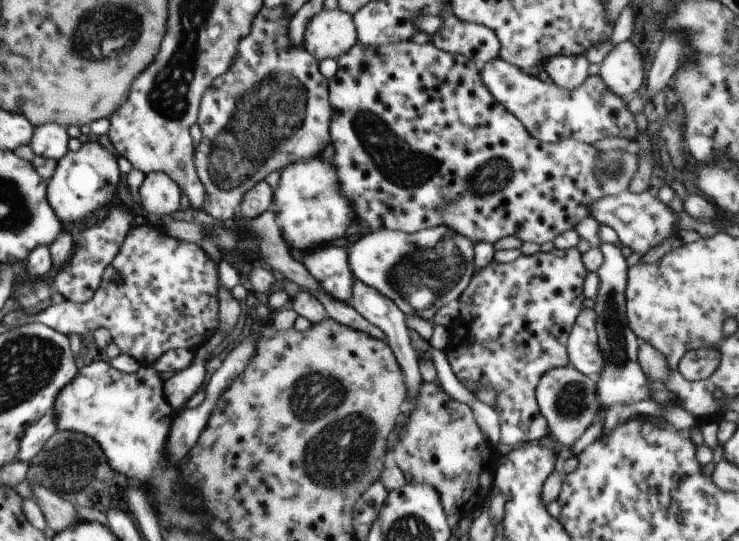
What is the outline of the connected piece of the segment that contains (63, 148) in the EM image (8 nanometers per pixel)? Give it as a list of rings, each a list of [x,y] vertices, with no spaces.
[[[58,123],[38,125],[29,145],[36,157],[59,161],[69,150],[67,127]]]

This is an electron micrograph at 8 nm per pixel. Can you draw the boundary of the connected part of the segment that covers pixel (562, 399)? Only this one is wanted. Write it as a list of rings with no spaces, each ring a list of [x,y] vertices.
[[[569,363],[565,367],[546,372],[538,381],[535,396],[540,412],[548,422],[552,438],[564,446],[573,446],[596,421],[596,416],[600,412],[600,404],[596,400],[596,378],[578,372]]]

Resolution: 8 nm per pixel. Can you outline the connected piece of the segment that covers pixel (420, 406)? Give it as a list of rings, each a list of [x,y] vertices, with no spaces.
[[[423,381],[410,416],[391,455],[408,484],[428,484],[438,496],[451,522],[487,506],[494,484],[496,460],[472,409],[450,397],[441,386]]]

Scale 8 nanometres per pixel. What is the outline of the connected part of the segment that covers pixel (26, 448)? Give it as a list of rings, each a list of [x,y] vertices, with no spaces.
[[[52,408],[46,413],[46,416],[42,416],[36,424],[33,424],[25,432],[25,436],[21,440],[17,461],[30,462],[44,448],[44,444],[50,440],[50,436],[56,431],[56,414],[54,414],[54,409]]]

